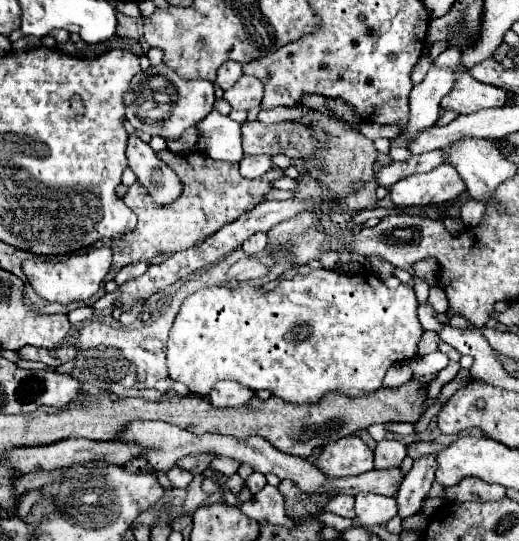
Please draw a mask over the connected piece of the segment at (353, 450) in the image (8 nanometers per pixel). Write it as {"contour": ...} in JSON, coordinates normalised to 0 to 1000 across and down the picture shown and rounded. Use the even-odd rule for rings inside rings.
{"contour":[[[690,806],[632,817],[620,839],[609,847],[609,858],[624,869],[624,876],[640,880],[701,876],[721,865],[717,854],[721,854],[721,832]]]}

